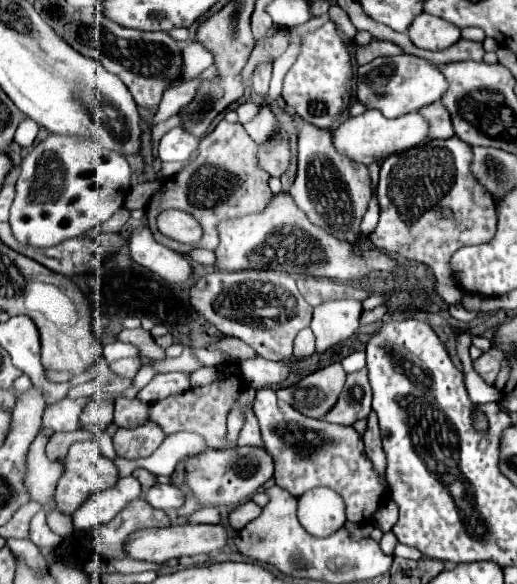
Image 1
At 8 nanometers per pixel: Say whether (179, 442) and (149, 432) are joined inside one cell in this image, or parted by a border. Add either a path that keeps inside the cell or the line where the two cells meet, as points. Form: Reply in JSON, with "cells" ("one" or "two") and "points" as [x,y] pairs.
{"cells":"two","points":[[117,456],[129,460],[147,458],[160,447],[166,435]]}

